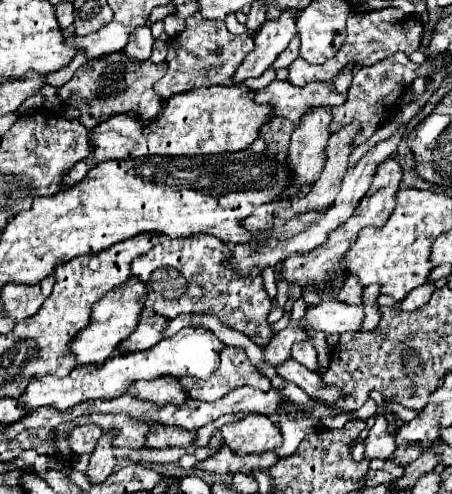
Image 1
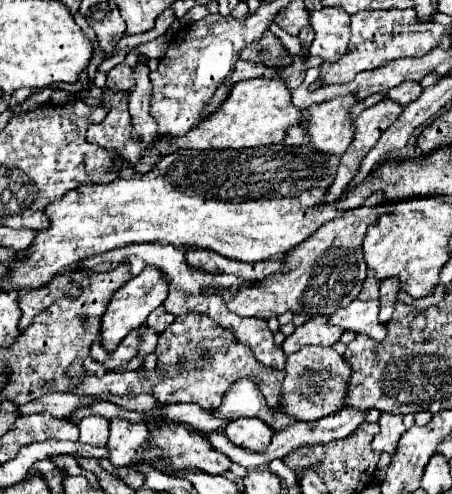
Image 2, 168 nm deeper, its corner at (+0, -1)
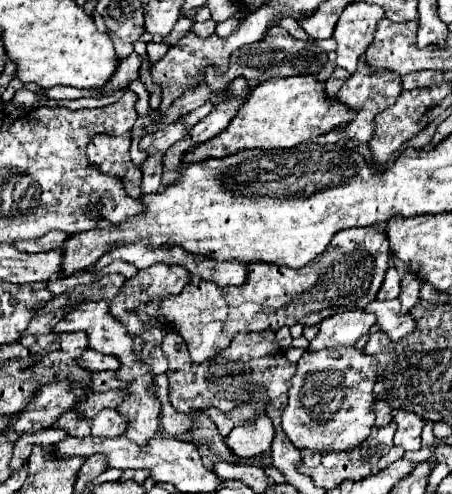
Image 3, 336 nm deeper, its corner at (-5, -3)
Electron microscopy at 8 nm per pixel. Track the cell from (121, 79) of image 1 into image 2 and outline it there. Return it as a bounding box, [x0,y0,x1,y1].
[87,88,141,162]

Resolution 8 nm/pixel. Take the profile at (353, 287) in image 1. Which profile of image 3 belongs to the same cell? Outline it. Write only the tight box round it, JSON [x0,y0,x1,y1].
[378,264,400,300]

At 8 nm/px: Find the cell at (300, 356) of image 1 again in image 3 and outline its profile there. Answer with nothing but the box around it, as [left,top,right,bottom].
[282,346,376,452]

